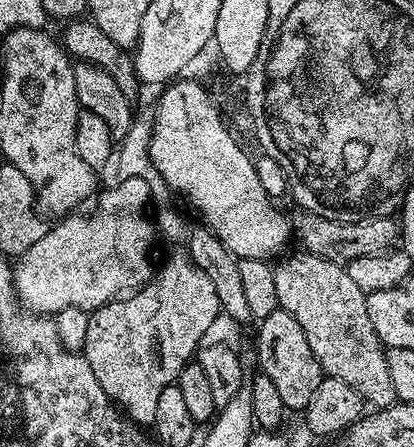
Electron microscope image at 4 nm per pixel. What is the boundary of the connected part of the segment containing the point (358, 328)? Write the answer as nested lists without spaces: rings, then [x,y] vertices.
[[[297,253],[291,258],[283,257],[274,266],[276,296],[279,307],[304,328],[312,356],[316,356],[323,375],[344,380],[367,407],[383,410],[397,402],[396,384],[392,384],[392,372],[388,372],[386,350],[368,317],[366,293],[356,288],[345,265],[329,262],[315,254]]]

